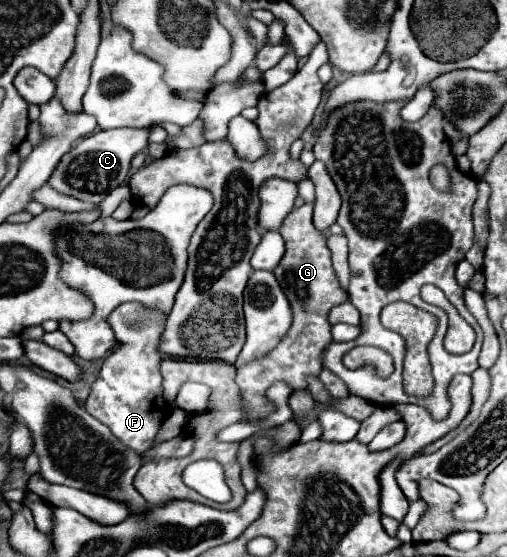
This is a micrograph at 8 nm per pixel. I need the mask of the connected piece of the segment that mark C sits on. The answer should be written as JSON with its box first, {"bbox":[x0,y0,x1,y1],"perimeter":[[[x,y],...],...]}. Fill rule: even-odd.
{"bbox":[49,126,153,204],"perimeter":[[[153,126],[147,128],[115,128],[115,130],[99,130],[93,136],[81,140],[73,146],[55,168],[49,184],[61,194],[75,196],[79,200],[89,200],[93,204],[101,204],[105,196],[121,186],[127,180],[131,158],[141,152],[149,144],[149,134]]]}

